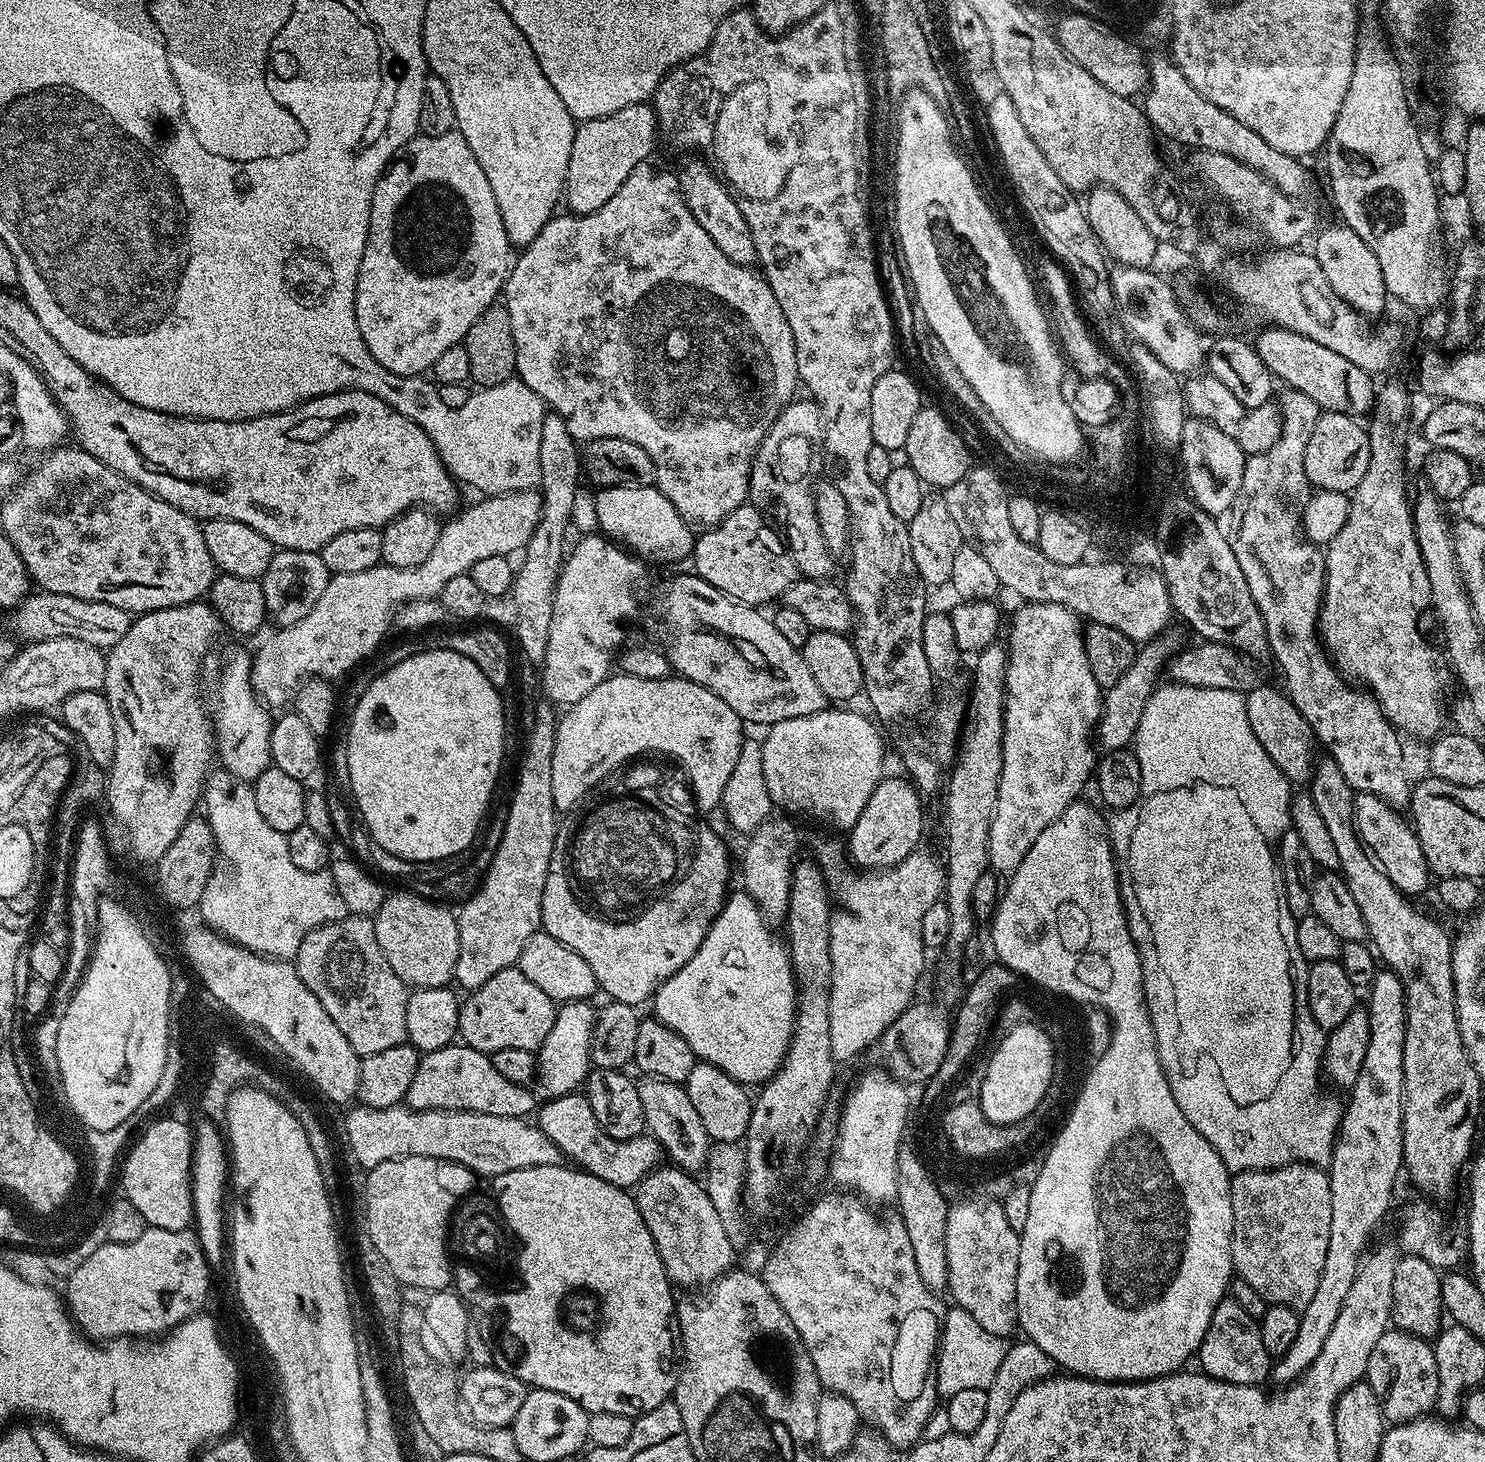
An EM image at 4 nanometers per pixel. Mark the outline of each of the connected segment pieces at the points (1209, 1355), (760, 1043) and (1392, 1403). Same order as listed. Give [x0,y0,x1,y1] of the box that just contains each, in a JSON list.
[[1198,1298,1274,1385],[654,890,796,1086],[1366,1332,1438,1424]]

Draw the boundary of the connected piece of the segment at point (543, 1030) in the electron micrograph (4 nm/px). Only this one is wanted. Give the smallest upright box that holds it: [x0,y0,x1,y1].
[459,966,557,1054]

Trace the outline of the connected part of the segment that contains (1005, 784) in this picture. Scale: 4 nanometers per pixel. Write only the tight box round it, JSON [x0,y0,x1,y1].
[988,602,1102,874]

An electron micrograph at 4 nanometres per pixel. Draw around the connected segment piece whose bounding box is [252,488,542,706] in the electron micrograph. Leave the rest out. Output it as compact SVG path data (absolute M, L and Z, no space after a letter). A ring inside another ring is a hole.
M527 488L517 492L507 492L497 496L484 496L477 504L469 506L465 512L457 511L449 524L445 523L438 534L438 542L430 553L430 558L417 568L395 568L383 562L374 565L370 570L361 570L358 574L338 574L328 581L326 590L322 590L322 598L302 618L302 622L294 622L275 629L276 633L261 646L252 656L252 688L265 705L289 703L290 697L309 678L333 678L348 672L359 660L364 660L384 640L388 632L388 624L393 623L394 610L408 604L411 600L430 600L439 597L442 586L450 582L450 578L458 578L471 570L478 558L494 558L495 556L511 557L512 552L519 553L540 521L542 514L542 498L539 491Z

